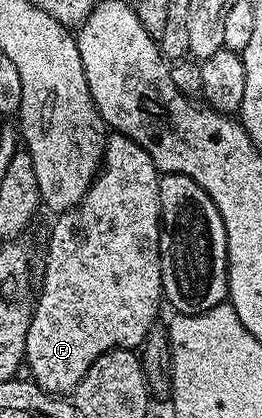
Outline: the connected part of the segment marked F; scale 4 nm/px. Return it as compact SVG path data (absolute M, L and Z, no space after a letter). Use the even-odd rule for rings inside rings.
M116 132L108 135L105 143L105 156L101 173L91 184L91 188L79 199L76 206L58 213L57 223L49 234L49 247L45 250L45 279L40 279L39 293L35 298L33 318L25 333L25 361L30 366L30 376L36 382L37 387L46 390L48 394L58 396L72 395L73 389L87 376L87 368L99 360L109 350L132 350L145 345L145 338L149 331L154 329L157 313L163 307L163 295L161 293L161 253L159 252L159 240L161 239L161 201L159 200L159 184L161 183L157 166L151 160L151 156L135 140Z

